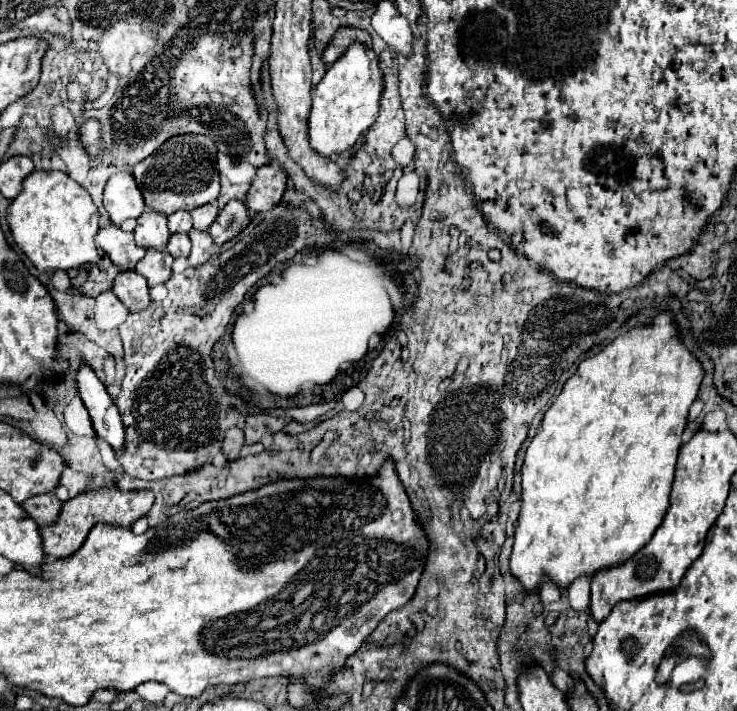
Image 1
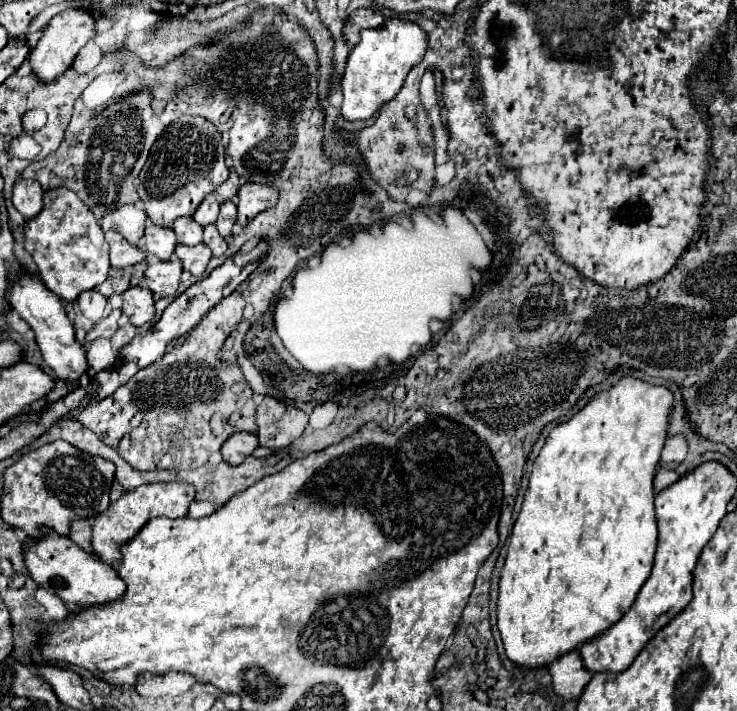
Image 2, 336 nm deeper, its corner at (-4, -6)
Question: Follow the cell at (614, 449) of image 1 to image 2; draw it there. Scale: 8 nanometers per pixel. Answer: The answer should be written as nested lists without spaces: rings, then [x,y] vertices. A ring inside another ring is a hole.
[[[624,376],[618,380],[618,384],[610,386],[608,390],[594,394],[590,398],[590,402],[578,414],[574,414],[570,420],[554,426],[554,430],[548,434],[546,444],[542,446],[538,458],[534,460],[528,492],[524,496],[522,510],[514,522],[514,530],[512,530],[512,536],[508,542],[506,564],[504,564],[502,576],[500,576],[498,628],[500,628],[500,636],[502,636],[508,658],[512,658],[512,662],[516,662],[518,666],[530,666],[530,668],[546,666],[554,658],[562,656],[564,652],[570,652],[570,650],[582,646],[582,642],[604,632],[630,608],[638,590],[650,576],[650,570],[654,564],[654,552],[656,552],[656,544],[658,544],[658,524],[656,524],[656,510],[654,510],[654,476],[656,476],[660,454],[662,454],[662,448],[664,448],[664,442],[668,436],[666,430],[668,430],[668,422],[670,422],[670,416],[674,410],[672,404],[674,404],[674,396],[666,386],[656,386],[656,384],[648,384],[648,382],[632,378],[632,376]]]

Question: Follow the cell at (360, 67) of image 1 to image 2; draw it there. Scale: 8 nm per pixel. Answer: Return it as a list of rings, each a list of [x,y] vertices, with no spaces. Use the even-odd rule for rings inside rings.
[[[392,18],[376,30],[360,32],[360,42],[350,52],[342,74],[342,116],[348,122],[372,118],[402,88],[410,68],[422,60],[426,52],[426,32],[408,20]]]

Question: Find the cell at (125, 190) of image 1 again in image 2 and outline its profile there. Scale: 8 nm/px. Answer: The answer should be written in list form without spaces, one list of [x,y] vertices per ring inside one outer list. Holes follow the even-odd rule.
[[[124,204],[100,218],[104,230],[120,232],[130,244],[136,244],[144,234],[146,212],[138,204]]]

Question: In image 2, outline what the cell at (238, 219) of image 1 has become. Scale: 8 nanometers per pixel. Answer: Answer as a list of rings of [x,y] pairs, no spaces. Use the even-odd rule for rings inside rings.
[[[224,202],[220,206],[220,214],[216,220],[216,228],[220,232],[220,236],[228,238],[232,234],[232,226],[236,222],[236,204],[234,202]]]

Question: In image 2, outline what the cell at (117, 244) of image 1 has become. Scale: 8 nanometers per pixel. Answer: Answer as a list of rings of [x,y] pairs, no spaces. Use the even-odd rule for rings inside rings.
[[[114,230],[106,232],[106,242],[110,244],[110,264],[116,268],[128,268],[146,260],[146,254],[138,246],[132,246]]]

